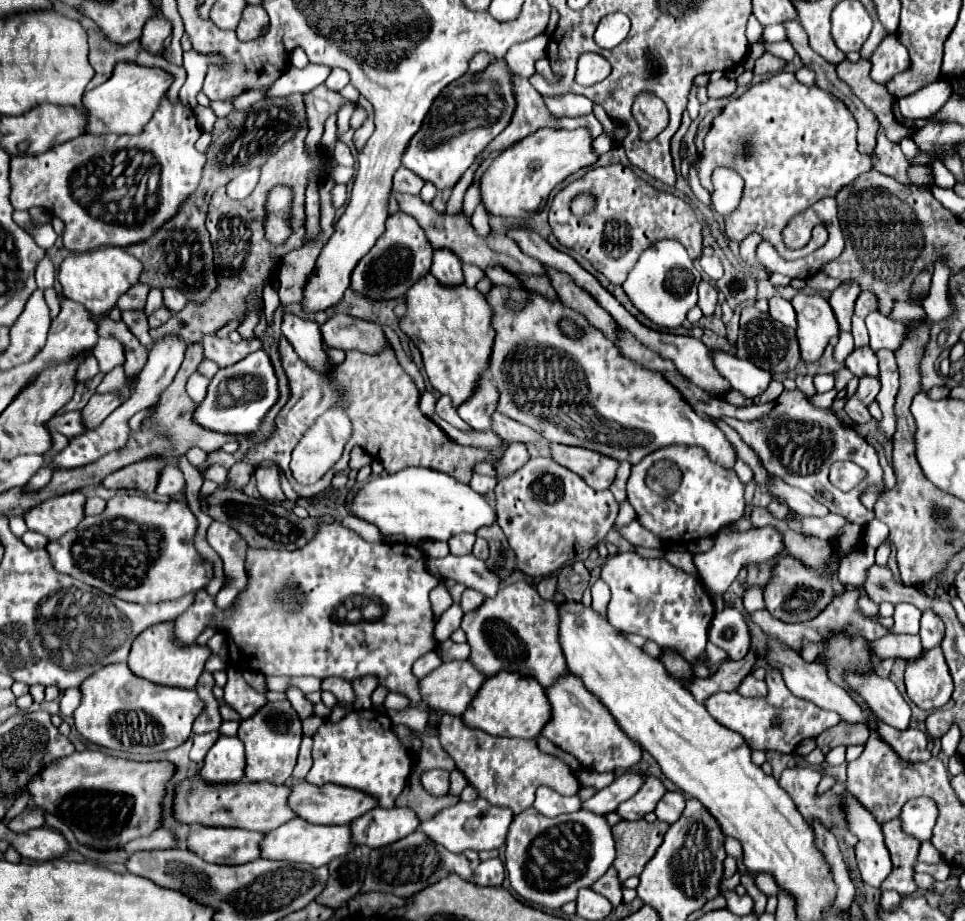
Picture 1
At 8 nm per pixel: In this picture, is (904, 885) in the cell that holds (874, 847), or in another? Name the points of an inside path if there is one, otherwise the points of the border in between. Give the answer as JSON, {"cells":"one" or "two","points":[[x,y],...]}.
{"cells":"two","points":[[881,889],[881,885],[892,873],[893,868],[889,850],[884,842],[882,825]]}

